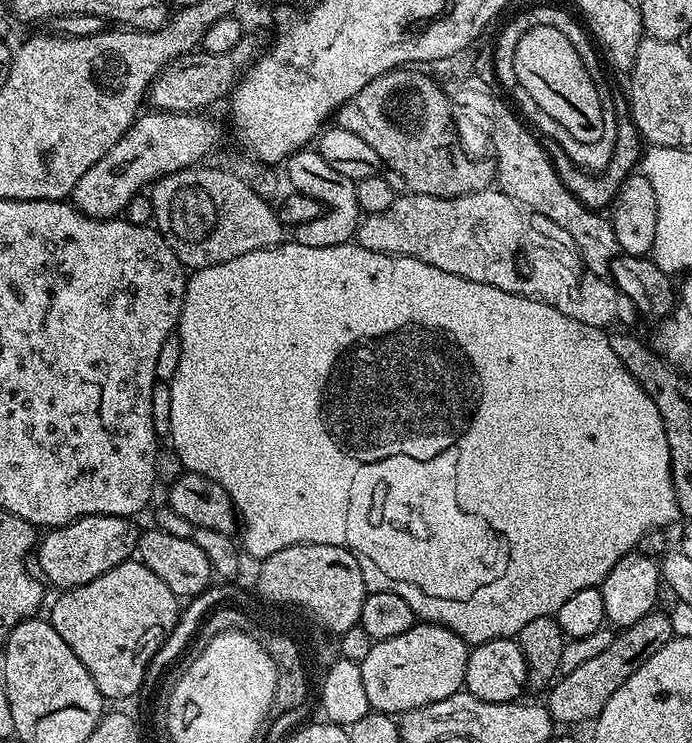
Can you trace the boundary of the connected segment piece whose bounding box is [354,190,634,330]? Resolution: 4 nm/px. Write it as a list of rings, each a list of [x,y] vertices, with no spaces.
[[[499,190],[462,194],[454,198],[400,194],[394,202],[390,202],[390,206],[386,206],[386,210],[365,215],[356,230],[354,240],[366,250],[418,258],[430,266],[438,266],[438,270],[446,270],[446,274],[458,274],[458,278],[466,278],[470,282],[482,282],[510,294],[541,300],[554,306],[554,310],[562,310],[566,318],[586,322],[586,326],[608,330],[613,327],[611,324],[616,319],[624,323],[621,325],[628,326],[632,320],[632,312],[634,313],[631,298],[620,291],[611,279],[587,271],[571,242],[555,240],[554,237],[539,232],[532,228],[527,218],[529,219],[524,205]]]

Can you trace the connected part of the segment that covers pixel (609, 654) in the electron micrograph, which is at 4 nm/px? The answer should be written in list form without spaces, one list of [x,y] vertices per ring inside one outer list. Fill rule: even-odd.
[[[654,610],[646,614],[646,618],[634,622],[634,626],[617,631],[613,635],[610,646],[606,646],[602,654],[588,659],[584,665],[577,666],[575,670],[563,673],[547,689],[546,707],[557,725],[595,721],[606,706],[606,702],[610,702],[614,690],[618,690],[618,686],[622,686],[622,682],[626,682],[626,678],[630,678],[634,670],[641,668],[646,661],[654,658],[654,654],[658,654],[658,650],[662,650],[662,646],[673,640],[672,620],[669,613],[660,611]]]

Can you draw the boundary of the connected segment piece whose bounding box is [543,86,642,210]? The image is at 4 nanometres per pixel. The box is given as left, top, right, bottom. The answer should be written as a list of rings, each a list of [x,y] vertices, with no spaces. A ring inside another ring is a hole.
[[[618,86],[612,88],[612,101],[614,102],[614,114],[616,115],[616,141],[614,142],[614,154],[606,166],[604,172],[591,173],[581,172],[579,170],[570,171],[568,155],[562,146],[558,146],[556,140],[545,139],[543,141],[544,152],[550,158],[558,178],[564,181],[564,184],[576,193],[576,197],[582,201],[587,208],[593,210],[604,210],[611,205],[616,198],[616,191],[626,182],[628,176],[637,171],[638,165],[642,159],[642,137],[638,126],[632,117],[632,101],[628,98],[628,88]],[[568,172],[570,173],[568,176]]]

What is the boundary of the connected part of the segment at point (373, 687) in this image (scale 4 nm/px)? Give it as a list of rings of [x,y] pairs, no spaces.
[[[417,622],[398,638],[377,640],[359,665],[368,707],[373,712],[401,714],[427,703],[439,702],[464,688],[470,645],[441,624]]]

